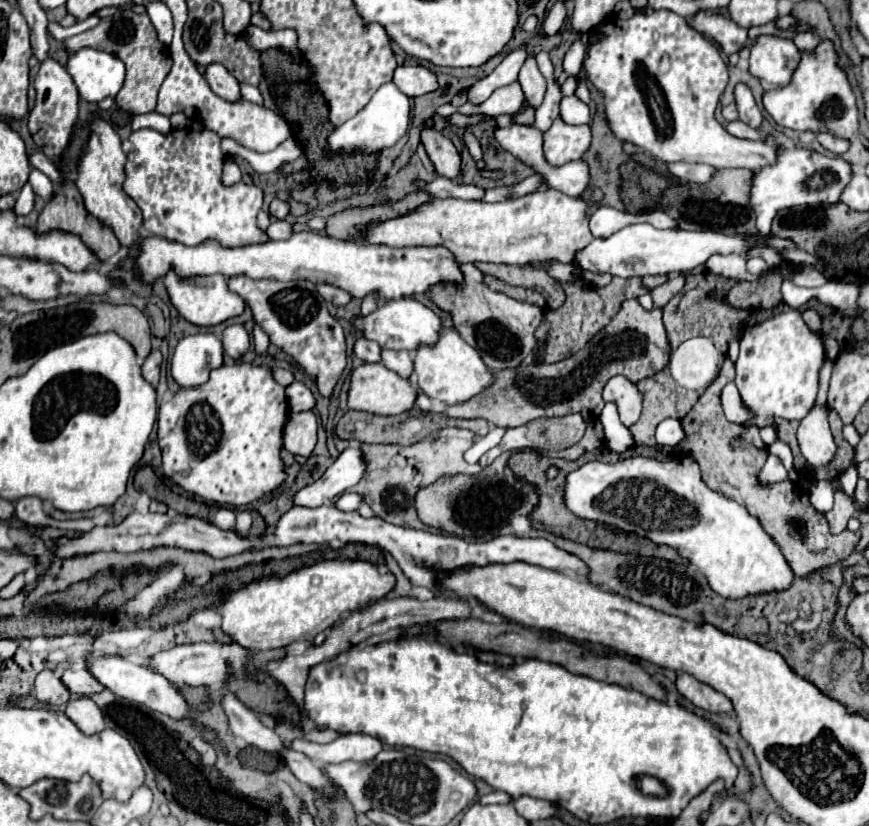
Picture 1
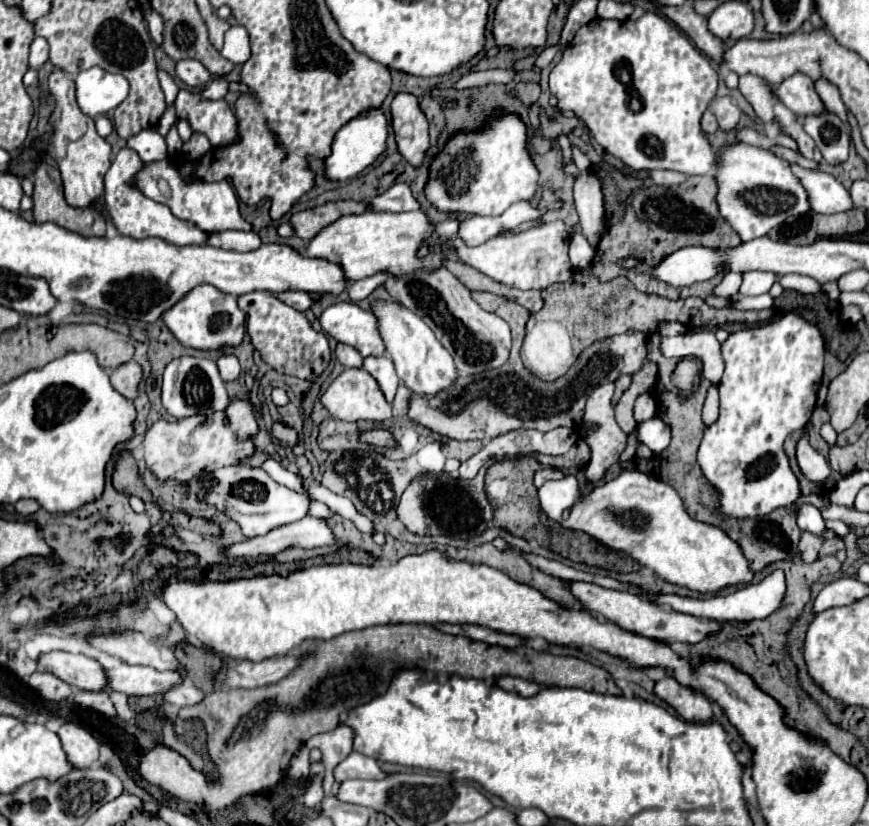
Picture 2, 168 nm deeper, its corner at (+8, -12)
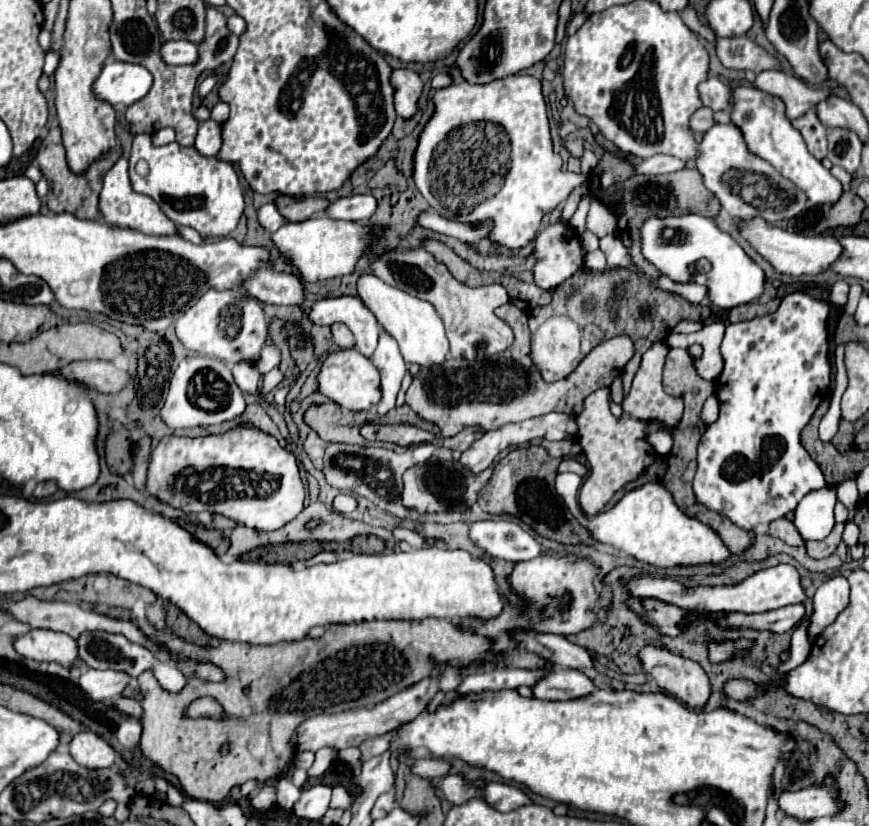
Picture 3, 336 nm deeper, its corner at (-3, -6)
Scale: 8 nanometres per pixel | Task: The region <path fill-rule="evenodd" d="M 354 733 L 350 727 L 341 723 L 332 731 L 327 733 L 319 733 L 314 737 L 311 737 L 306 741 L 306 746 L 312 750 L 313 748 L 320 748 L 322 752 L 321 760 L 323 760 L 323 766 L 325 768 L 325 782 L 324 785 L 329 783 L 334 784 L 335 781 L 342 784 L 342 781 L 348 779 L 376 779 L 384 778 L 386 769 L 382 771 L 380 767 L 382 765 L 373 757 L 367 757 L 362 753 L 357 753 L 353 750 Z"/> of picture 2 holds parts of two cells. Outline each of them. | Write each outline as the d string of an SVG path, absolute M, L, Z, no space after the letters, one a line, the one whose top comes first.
M341 723L334 730L316 734L306 741L305 745L310 750L320 748L320 752L322 752L321 760L323 760L325 768L324 785L335 783L333 766L338 765L353 751L353 740L354 733L352 729Z
M351 751L343 761L333 766L333 779L342 784L348 779L376 779L384 778L386 769L380 769L382 765L373 757L367 757L357 751Z

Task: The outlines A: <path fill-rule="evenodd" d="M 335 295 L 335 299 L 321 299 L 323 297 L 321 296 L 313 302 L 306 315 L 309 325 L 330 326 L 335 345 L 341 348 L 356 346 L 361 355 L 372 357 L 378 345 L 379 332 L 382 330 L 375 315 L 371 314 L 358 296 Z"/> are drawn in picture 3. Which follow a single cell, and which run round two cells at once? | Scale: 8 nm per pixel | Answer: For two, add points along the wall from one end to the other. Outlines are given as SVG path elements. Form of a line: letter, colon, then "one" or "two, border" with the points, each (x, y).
A: two, border (329, 325), (332, 322), (342, 322), (350, 330), (356, 345)

